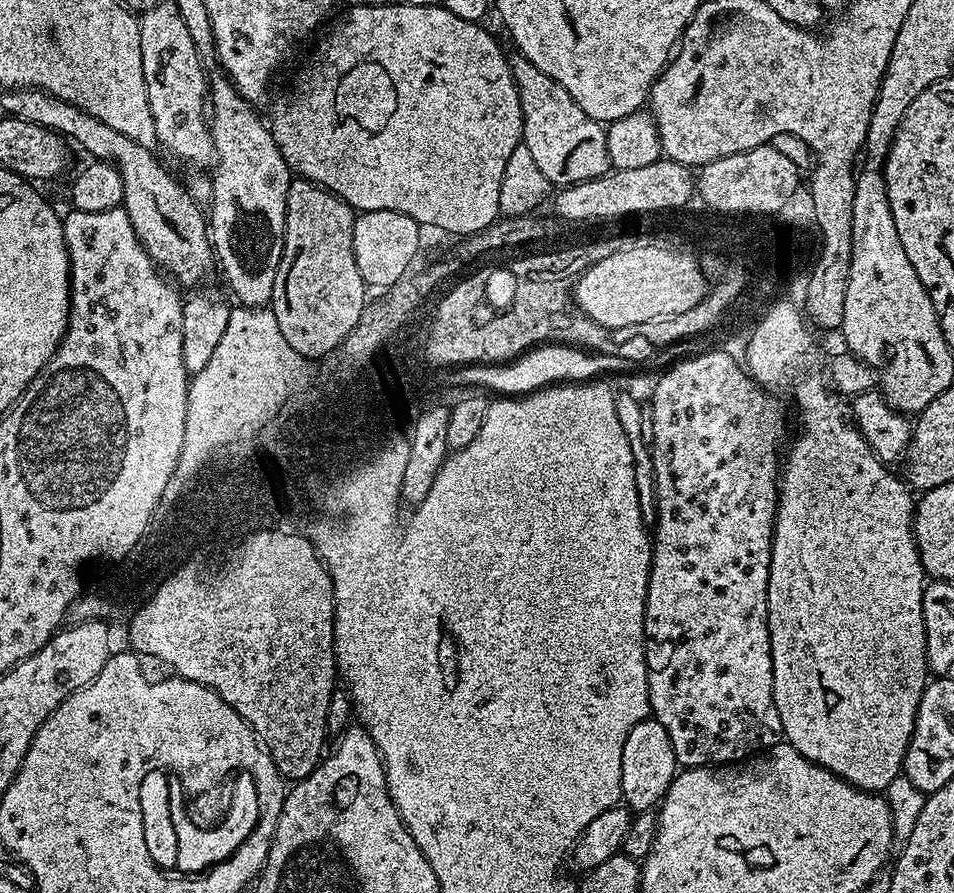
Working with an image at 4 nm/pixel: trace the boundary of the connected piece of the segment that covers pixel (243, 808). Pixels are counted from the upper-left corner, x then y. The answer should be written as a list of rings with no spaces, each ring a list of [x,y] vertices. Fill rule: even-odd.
[[[242,770],[235,775],[233,782],[230,800],[227,799],[222,819],[218,821],[216,826],[211,828],[197,827],[190,818],[189,811],[186,810],[183,812],[173,810],[170,814],[178,841],[175,869],[181,875],[201,875],[209,868],[224,862],[235,852],[235,845],[245,841],[253,832],[254,826],[257,825],[260,807],[258,806],[257,784],[254,782],[253,776]]]

